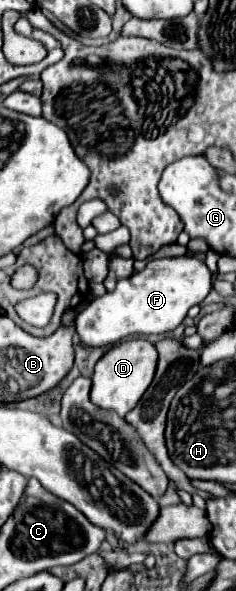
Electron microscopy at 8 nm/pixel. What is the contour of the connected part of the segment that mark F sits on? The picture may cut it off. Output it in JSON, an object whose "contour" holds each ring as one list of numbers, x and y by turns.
{"contour":[[191,254,191,256,179,256,179,258,161,258,161,260,149,260,145,270,133,272,129,278,123,278,117,282,117,288,93,298,85,310,77,316,77,334,85,346,107,346,115,344,127,336,149,336,149,334,165,334,175,330,187,316,187,310,195,304,201,304,205,296,211,290,211,270,205,266,205,262]]}

